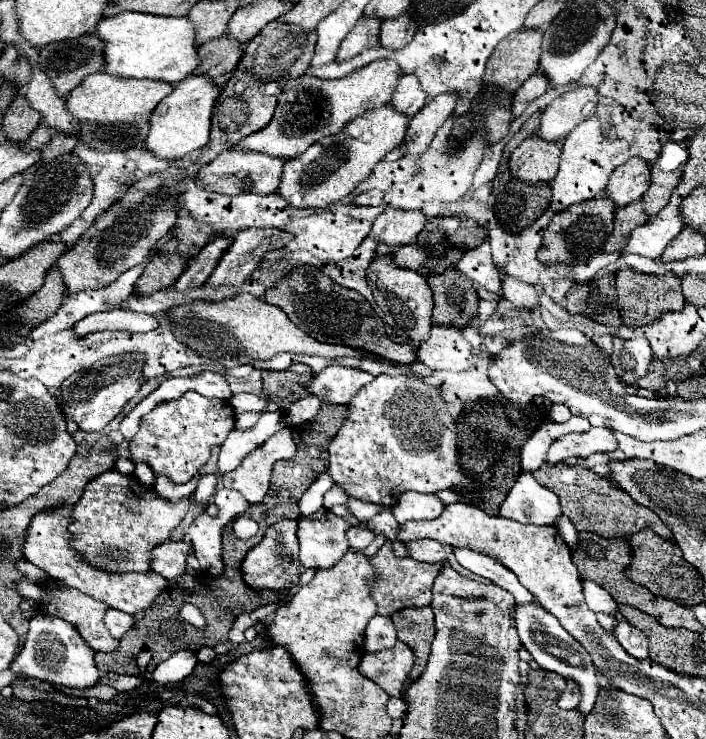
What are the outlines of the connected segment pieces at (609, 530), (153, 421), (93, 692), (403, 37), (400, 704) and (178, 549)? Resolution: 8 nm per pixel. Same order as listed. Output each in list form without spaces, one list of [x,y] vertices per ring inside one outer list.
[[[542,465],[538,471],[534,471],[534,479],[558,495],[562,513],[576,525],[578,531],[592,531],[592,533],[604,533],[604,537],[628,537],[632,533],[638,533],[646,527],[656,531],[660,537],[672,539],[672,531],[660,521],[660,517],[650,511],[648,507],[638,505],[630,495],[624,493],[624,489],[616,487],[610,479],[604,479],[596,475],[594,471],[588,471],[578,465]]]
[[[188,391],[176,401],[158,405],[140,421],[140,431],[130,441],[130,459],[134,463],[148,463],[156,475],[162,473],[170,477],[174,483],[186,483],[210,459],[212,445],[224,443],[232,429],[234,411],[228,401],[208,399]]]
[[[98,683],[98,685],[90,687],[90,689],[76,689],[76,695],[78,695],[78,697],[86,697],[86,699],[96,697],[98,701],[110,701],[110,699],[114,699],[118,693],[116,693],[116,689]]]
[[[400,15],[394,19],[384,19],[380,29],[380,43],[388,49],[402,49],[416,35],[416,21],[408,15]]]
[[[390,697],[388,701],[388,715],[392,719],[402,719],[406,713],[406,703],[400,697]]]
[[[180,541],[180,543],[162,543],[156,549],[152,549],[152,561],[150,567],[152,571],[160,573],[164,579],[176,579],[178,575],[186,573],[186,557],[190,553],[190,545]]]

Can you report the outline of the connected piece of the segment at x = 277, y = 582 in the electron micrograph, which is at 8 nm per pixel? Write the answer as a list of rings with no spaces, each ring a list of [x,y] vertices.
[[[284,519],[268,527],[264,539],[248,551],[242,561],[242,577],[244,583],[256,591],[290,591],[300,581],[300,561],[298,561],[298,539],[296,539],[296,521]]]

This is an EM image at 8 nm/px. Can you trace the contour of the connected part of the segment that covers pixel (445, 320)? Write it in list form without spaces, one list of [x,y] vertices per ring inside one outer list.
[[[448,267],[444,273],[428,275],[428,285],[434,293],[434,319],[440,325],[456,325],[464,327],[476,317],[478,311],[478,293],[472,287],[472,281],[466,275],[460,275],[456,267]]]

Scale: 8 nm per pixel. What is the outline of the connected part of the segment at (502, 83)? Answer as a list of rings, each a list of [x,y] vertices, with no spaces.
[[[520,29],[498,43],[486,63],[484,83],[514,93],[540,65],[540,29]]]

